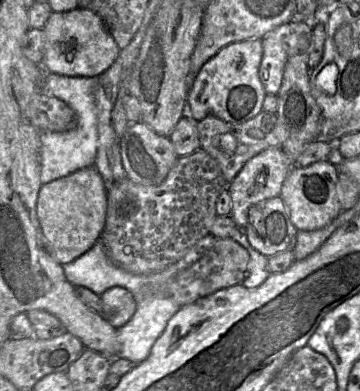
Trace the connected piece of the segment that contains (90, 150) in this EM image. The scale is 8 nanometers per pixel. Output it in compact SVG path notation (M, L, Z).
M44 71L44 91L70 106L77 115L76 128L65 132L41 131L40 181L47 184L77 170L94 166L97 153L98 130L95 89L98 77L65 76Z

